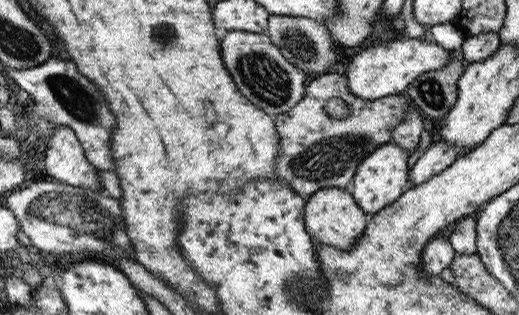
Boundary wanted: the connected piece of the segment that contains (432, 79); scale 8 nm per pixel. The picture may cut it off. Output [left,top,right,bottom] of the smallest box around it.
[407,59,466,119]

